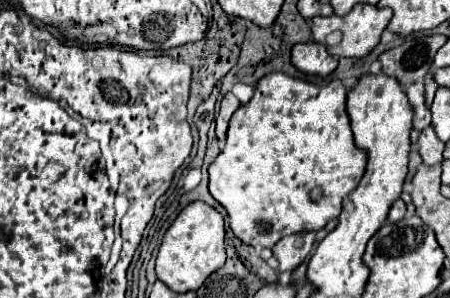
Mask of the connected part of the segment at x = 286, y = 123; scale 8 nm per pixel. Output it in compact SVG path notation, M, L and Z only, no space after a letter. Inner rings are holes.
M269 73L265 75L257 87L255 87L255 95L247 105L241 105L235 115L229 121L229 129L227 129L227 141L225 147L221 151L221 155L211 163L209 167L209 193L227 209L229 213L229 227L235 233L235 237L239 237L241 241L249 243L249 245L261 245L261 247L273 247L283 235L293 235L293 233L303 233L303 231L319 231L323 229L331 219L337 219L341 213L341 201L345 195L351 193L351 189L355 189L365 173L365 165L367 165L367 151L359 149L353 141L353 133L351 133L351 123L349 123L349 115L347 115L347 107L345 107L345 85L339 79L333 79L329 85L323 85L319 91L319 85L313 85L309 81L303 79L295 79L289 77L285 73ZM313 187L321 187L323 189L323 199L317 203L311 203L309 199L309 191Z

